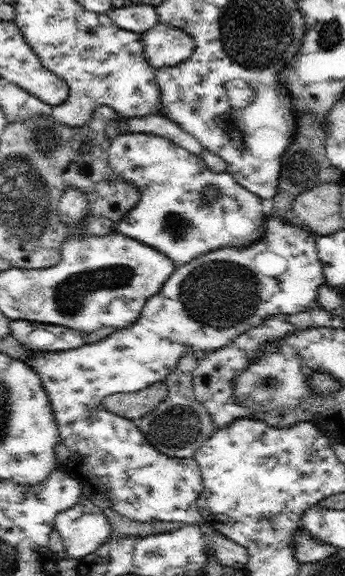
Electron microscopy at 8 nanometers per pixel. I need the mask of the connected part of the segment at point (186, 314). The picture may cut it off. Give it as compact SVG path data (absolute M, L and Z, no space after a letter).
M278 216L266 217L266 229L264 235L259 240L252 242L251 244L245 244L244 246L226 246L225 248L218 248L217 250L211 250L194 258L189 264L177 264L175 272L163 283L160 291L155 293L155 296L151 296L139 318L129 327L123 329L116 329L115 332L107 336L105 340L99 340L95 344L85 344L79 348L71 348L69 350L61 351L39 351L30 350L30 356L26 358L25 362L34 368L34 371L40 376L42 380L42 388L47 391L49 400L51 401L56 423L58 424L58 431L60 432L61 442L67 446L70 450L70 456L66 464L62 466L64 471L75 480L79 481L82 486L82 495L79 497L77 504L73 509L68 509L64 512L59 512L55 517L55 523L53 523L54 530L59 532L61 539L63 539L63 545L65 550L68 551L69 558L75 558L79 560L80 557L95 553L99 546L107 543L109 537L111 537L111 526L105 518L103 510L111 508L115 512L125 516L125 518L131 518L135 522L165 522L170 526L182 524L182 525L199 525L204 523L203 516L199 512L199 505L196 501L204 489L202 472L198 462L194 458L175 458L167 456L159 450L155 450L152 444L145 438L144 432L138 427L137 422L131 419L127 420L127 417L117 416L117 414L109 412L103 404L103 399L107 395L115 394L127 394L130 392L142 391L144 388L150 386L153 383L163 382L166 376L176 367L180 358L188 352L194 350L201 350L203 352L218 351L221 347L225 348L229 346L239 335L250 330L250 328L258 327L266 318L275 315L293 315L299 314L299 312L309 312L309 310L315 310L315 308L321 308L321 305L317 301L317 289L321 285L327 284L324 277L323 267L321 259L318 257L315 239L317 236L312 230L302 224L302 221L281 220Z

